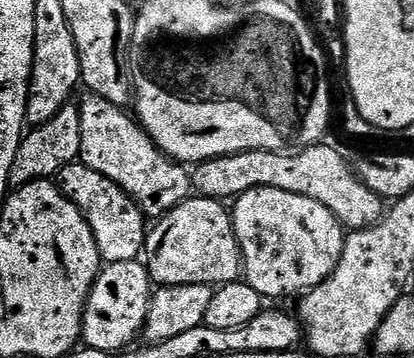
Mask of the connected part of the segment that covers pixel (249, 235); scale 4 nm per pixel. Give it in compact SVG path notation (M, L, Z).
M255 187L237 195L230 214L236 239L240 243L243 278L265 300L280 299L283 295L307 293L326 281L334 273L344 248L345 228L318 201L302 197L298 193L286 193L282 189Z

